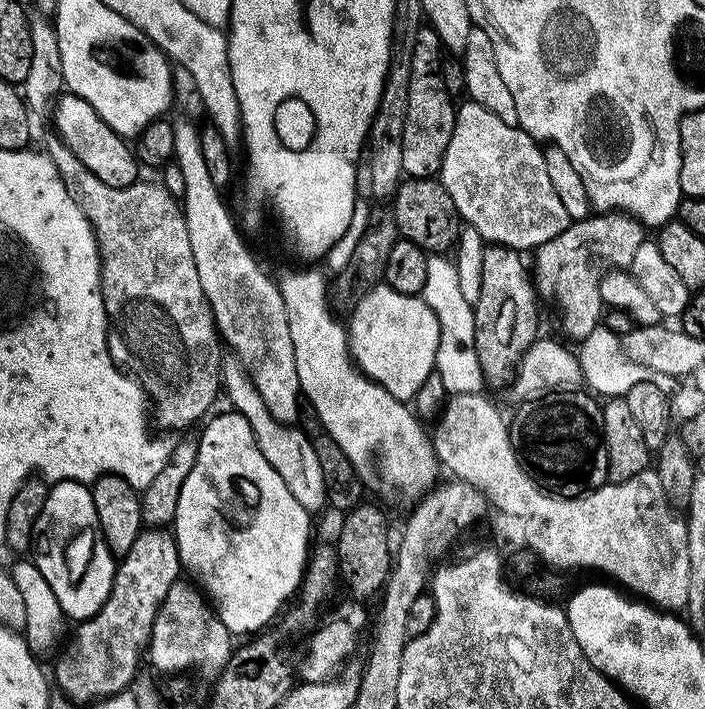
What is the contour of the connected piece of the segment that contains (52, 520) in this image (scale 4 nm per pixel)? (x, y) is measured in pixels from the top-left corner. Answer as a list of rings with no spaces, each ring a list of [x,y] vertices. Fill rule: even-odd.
[[[61,480],[49,487],[46,506],[42,506],[42,514],[38,514],[36,523],[35,552],[36,566],[54,590],[65,617],[79,622],[89,620],[99,612],[112,589],[118,560],[104,541],[88,484]]]

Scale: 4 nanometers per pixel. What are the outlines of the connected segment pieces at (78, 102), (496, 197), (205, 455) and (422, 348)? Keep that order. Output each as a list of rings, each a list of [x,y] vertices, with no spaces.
[[[65,91],[56,97],[54,107],[56,113],[53,114],[52,120],[56,123],[57,134],[60,135],[57,136],[59,143],[65,144],[74,154],[74,158],[78,158],[78,162],[82,162],[82,166],[86,166],[86,170],[90,170],[90,174],[98,178],[98,182],[106,182],[106,186],[125,188],[141,179],[142,165],[133,145],[113,128],[106,126],[106,122],[102,122],[90,102]]]
[[[464,102],[457,107],[454,134],[450,134],[450,146],[446,146],[438,179],[450,198],[454,198],[461,221],[467,227],[469,224],[482,239],[488,240],[484,242],[517,250],[535,250],[562,234],[570,223],[566,209],[550,182],[544,155],[545,149],[519,126],[502,122],[502,118],[498,118],[498,114],[490,114],[486,106]]]
[[[234,410],[227,411],[213,415],[196,440],[194,470],[186,474],[182,494],[178,494],[174,535],[181,569],[206,593],[222,626],[233,637],[248,638],[263,633],[295,597],[308,564],[313,517],[286,490],[282,474],[262,458],[250,422]]]
[[[383,282],[355,301],[352,310],[352,321],[346,324],[348,346],[360,371],[394,394],[394,398],[415,401],[423,384],[436,370],[438,338],[442,331],[436,311],[428,305],[427,299],[398,294],[398,290]]]

